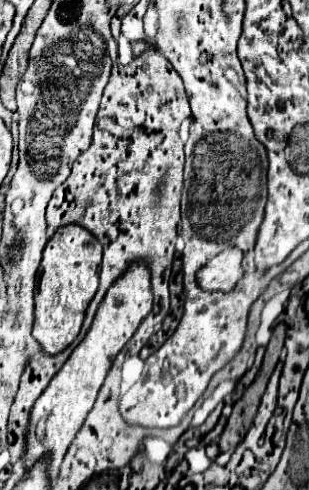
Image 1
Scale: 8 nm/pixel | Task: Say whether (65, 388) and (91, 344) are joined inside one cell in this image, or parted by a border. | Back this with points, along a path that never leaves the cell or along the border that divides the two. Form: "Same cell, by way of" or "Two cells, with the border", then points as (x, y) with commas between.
Same cell, by way of (83, 368)

